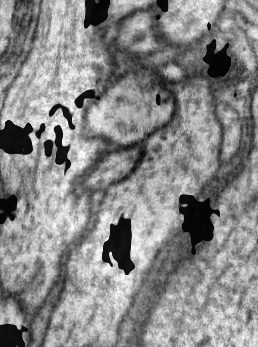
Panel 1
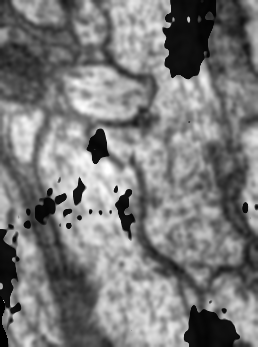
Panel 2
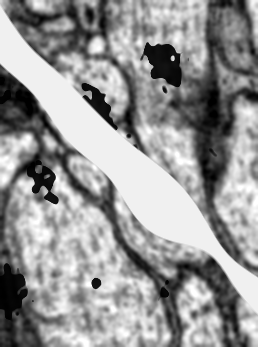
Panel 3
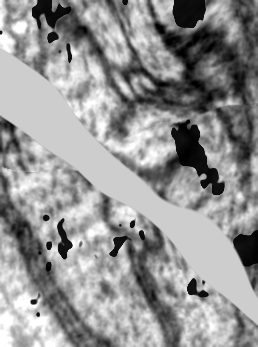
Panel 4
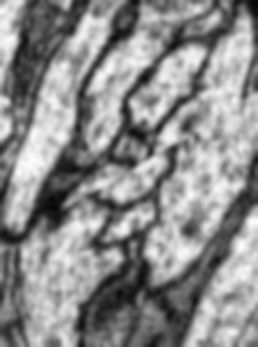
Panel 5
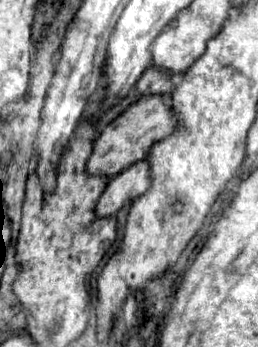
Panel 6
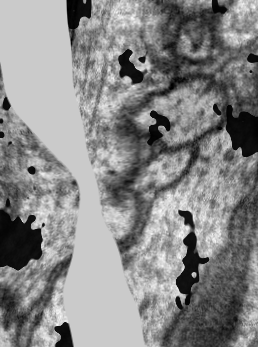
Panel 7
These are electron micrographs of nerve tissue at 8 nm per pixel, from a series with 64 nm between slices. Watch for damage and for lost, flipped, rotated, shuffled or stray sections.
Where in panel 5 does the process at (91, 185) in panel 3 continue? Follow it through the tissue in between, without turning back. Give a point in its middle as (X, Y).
(132, 222)

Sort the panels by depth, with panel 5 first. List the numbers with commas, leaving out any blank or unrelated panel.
5, 6, 4, 1, 7, 2, 3

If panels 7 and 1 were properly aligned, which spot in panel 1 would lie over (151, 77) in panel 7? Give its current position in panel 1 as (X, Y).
(102, 62)

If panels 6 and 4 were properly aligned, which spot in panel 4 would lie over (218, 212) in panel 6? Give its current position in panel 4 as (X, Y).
(39, 262)

